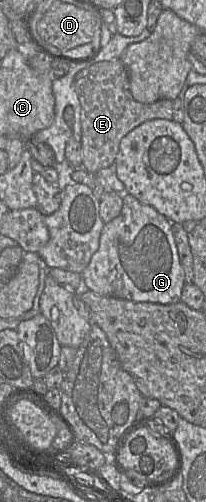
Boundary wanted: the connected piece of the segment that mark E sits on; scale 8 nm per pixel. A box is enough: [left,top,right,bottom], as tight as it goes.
[74,58,173,173]

